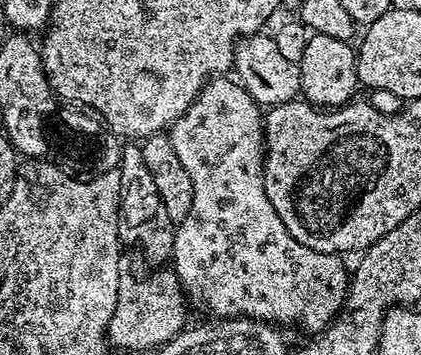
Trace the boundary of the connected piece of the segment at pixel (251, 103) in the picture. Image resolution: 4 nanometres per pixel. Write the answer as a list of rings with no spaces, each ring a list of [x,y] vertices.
[[[214,78],[201,89],[197,95],[197,100],[191,102],[191,106],[186,112],[173,123],[173,127],[168,129],[167,135],[171,138],[171,146],[175,146],[175,154],[179,154],[179,162],[191,174],[191,186],[195,186],[195,198],[191,202],[191,214],[183,218],[181,224],[176,225],[173,233],[173,255],[171,257],[171,267],[177,274],[181,282],[182,289],[187,297],[188,303],[197,308],[202,308],[205,312],[213,312],[217,318],[244,318],[246,320],[263,320],[272,322],[274,325],[281,324],[302,324],[309,331],[309,334],[320,334],[341,315],[345,306],[345,296],[349,292],[349,281],[351,279],[350,269],[345,269],[345,264],[340,255],[332,252],[320,252],[311,250],[303,246],[303,242],[295,242],[283,226],[283,218],[271,206],[271,202],[265,193],[263,186],[263,161],[265,159],[265,125],[263,123],[263,108],[257,101],[251,98],[251,94],[246,88],[241,87],[236,79]]]

